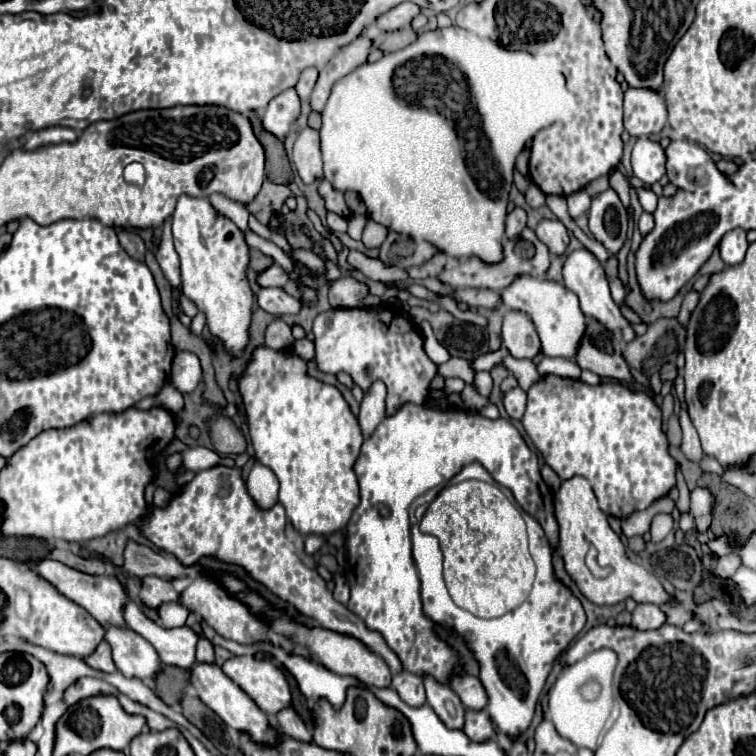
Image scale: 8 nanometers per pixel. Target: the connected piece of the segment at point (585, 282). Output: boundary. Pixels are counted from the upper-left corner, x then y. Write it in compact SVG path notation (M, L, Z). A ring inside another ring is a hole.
M581 248L581 250L575 250L575 252L571 252L567 256L567 260L563 264L563 280L565 280L565 286L579 296L581 310L583 310L583 314L587 318L595 318L607 330L617 332L625 344L631 342L631 340L635 340L635 332L633 332L631 322L621 314L619 306L615 304L615 300L609 294L609 284L607 284L607 278L605 278L605 272L603 272L601 262L589 250Z

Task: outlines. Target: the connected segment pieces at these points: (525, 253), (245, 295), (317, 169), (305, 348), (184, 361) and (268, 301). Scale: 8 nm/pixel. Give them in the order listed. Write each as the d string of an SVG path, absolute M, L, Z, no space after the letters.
M525 228L515 240L511 238L503 240L503 260L499 264L483 264L479 256L471 256L461 260L459 266L451 270L443 270L439 278L441 282L449 282L453 288L489 288L489 290L501 292L503 288L507 288L507 284L511 284L511 280L515 280L515 276L545 278L549 262L551 262L551 256L547 246L535 236L531 228Z
M183 194L171 216L175 250L181 260L181 292L197 304L207 316L207 326L233 356L241 356L247 346L247 328L251 322L253 292L245 280L249 264L249 248L243 232L209 204L207 198Z
M301 132L295 148L293 148L293 162L297 166L299 176L323 176L321 152L319 152L319 134L317 132Z
M295 340L293 344L293 352L297 356L301 356L303 360L313 360L313 342L311 340Z
M177 352L173 358L173 372L170 381L182 394L193 392L201 382L203 370L197 354Z
M263 288L257 294L257 304L259 308L263 308L273 316L281 316L281 314L297 314L301 302L285 294L281 288Z

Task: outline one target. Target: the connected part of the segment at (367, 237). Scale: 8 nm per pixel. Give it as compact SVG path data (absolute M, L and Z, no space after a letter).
M371 218L367 220L367 226L363 230L363 244L367 248L377 248L383 244L383 240L387 238L387 228L383 228L381 224L375 224Z

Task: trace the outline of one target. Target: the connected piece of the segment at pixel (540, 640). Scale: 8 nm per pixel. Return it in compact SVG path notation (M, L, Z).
M527 512L521 514L527 522L529 552L537 564L537 578L529 598L519 608L503 614L501 618L473 616L451 600L443 580L443 554L439 550L439 540L431 534L423 534L417 524L411 526L413 562L421 580L423 612L429 620L435 624L447 624L465 640L467 648L473 652L479 664L479 680L487 694L487 710L495 722L495 728L507 736L517 736L529 728L537 700L545 688L555 660L567 650L571 640L587 624L581 600L575 598L575 594L555 578L551 544L541 524Z

